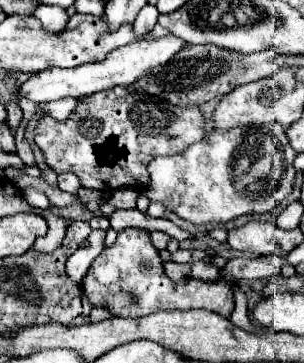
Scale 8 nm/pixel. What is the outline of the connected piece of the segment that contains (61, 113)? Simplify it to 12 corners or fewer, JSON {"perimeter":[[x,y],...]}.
{"perimeter":[[79,98],[41,104],[43,114],[63,122],[79,104]]}

